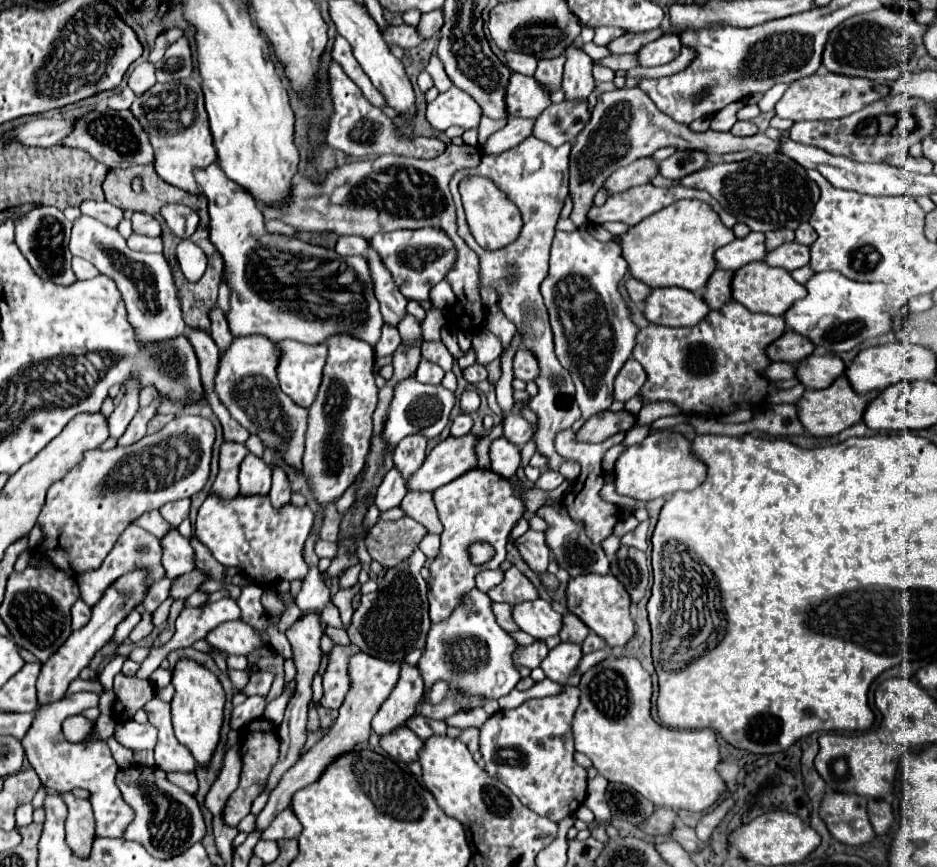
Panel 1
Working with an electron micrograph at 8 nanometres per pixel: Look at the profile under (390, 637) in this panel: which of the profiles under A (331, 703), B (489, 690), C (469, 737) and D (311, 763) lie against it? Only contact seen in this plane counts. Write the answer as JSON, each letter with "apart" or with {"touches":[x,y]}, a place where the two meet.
{"A":{"touches":[356,645]},"B":{"touches":[427,636]},"C":"apart","D":{"touches":[379,657]}}

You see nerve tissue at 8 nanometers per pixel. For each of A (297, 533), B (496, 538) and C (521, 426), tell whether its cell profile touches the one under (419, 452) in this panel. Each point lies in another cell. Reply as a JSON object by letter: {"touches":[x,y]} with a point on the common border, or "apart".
{"A":"apart","B":"apart","C":"apart"}

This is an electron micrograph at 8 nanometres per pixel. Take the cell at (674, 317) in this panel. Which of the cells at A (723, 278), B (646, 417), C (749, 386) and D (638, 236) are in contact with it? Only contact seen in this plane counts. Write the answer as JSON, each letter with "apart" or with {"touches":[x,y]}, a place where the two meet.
{"A":{"touches":[705,302]},"B":"apart","C":{"touches":[679,326]},"D":{"touches":[677,287]}}

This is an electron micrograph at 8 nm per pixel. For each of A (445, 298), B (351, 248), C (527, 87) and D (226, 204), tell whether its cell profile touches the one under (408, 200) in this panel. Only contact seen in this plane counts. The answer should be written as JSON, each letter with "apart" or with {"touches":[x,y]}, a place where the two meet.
{"A":{"touches":[451,288]},"B":{"touches":[355,235]},"C":"apart","D":{"touches":[262,214]}}

